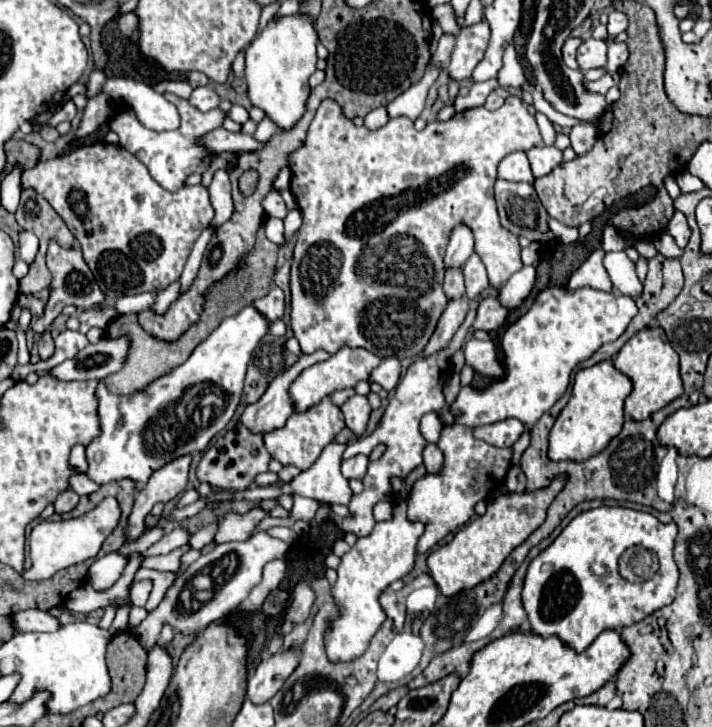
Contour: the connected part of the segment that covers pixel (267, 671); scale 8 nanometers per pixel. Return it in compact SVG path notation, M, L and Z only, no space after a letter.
M277 652L275 656L267 656L259 662L257 670L247 680L247 698L253 704L263 704L273 698L273 694L285 684L289 674L297 666L297 652Z

